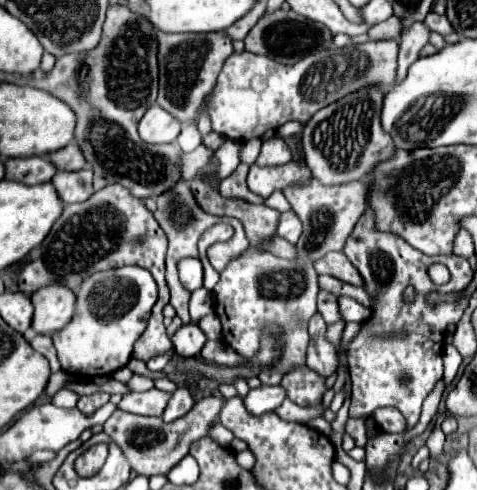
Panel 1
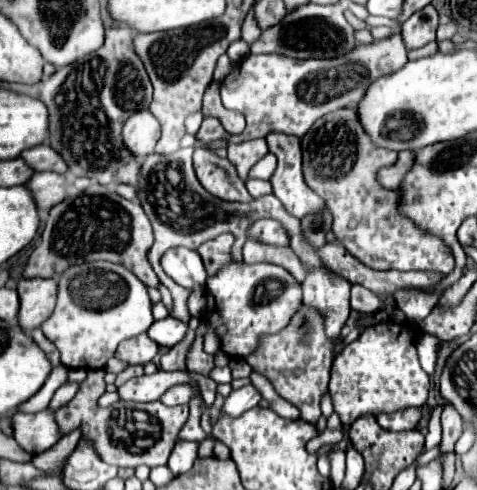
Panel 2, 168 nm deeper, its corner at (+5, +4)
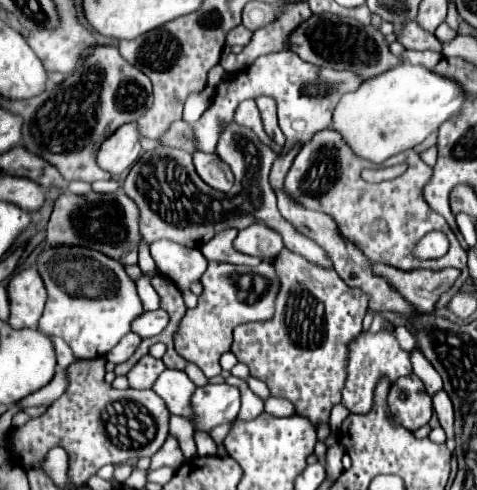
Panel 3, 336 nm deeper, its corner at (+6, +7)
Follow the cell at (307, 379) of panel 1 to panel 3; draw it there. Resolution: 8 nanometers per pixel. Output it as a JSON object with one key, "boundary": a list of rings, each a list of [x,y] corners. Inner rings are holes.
{"boundary":[[[283,249],[273,259],[273,267],[281,281],[275,299],[275,315],[269,321],[251,321],[235,327],[231,351],[241,363],[249,367],[251,377],[267,383],[273,397],[283,397],[291,401],[297,415],[309,419],[317,427],[319,423],[329,423],[331,407],[341,401],[341,389],[345,387],[347,379],[349,345],[363,331],[361,323],[367,313],[369,295],[357,287],[349,287],[335,269],[315,265],[289,249]]]}

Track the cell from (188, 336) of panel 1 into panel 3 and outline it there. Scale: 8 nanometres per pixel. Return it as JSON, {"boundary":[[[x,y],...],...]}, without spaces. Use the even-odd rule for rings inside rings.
{"boundary":[[[155,309],[155,311],[145,311],[141,313],[137,319],[133,319],[131,331],[137,333],[139,337],[155,337],[157,333],[161,333],[161,329],[165,329],[169,321],[169,315],[163,309]]]}

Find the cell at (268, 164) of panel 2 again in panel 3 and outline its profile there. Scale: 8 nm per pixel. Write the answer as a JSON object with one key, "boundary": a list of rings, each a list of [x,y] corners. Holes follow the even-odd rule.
{"boundary":[[[283,51],[283,53],[271,53],[259,57],[249,69],[243,69],[237,75],[229,75],[219,87],[215,101],[211,107],[201,115],[201,119],[193,125],[197,149],[205,153],[213,153],[219,137],[219,123],[233,121],[233,113],[237,105],[249,97],[261,97],[269,95],[277,101],[279,111],[279,125],[281,131],[287,137],[280,156],[289,152],[293,145],[307,143],[315,133],[331,127],[331,113],[337,101],[343,97],[343,93],[349,93],[361,85],[361,79],[355,73],[349,71],[333,71],[333,69],[321,69],[315,65],[309,65],[301,61],[295,53]]]}

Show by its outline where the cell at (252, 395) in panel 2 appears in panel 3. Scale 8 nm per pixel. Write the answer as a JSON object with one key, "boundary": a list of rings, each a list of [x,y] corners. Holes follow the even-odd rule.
{"boundary":[[[207,383],[197,387],[191,395],[191,411],[193,411],[193,429],[209,433],[213,427],[223,423],[233,423],[241,405],[241,395],[237,387],[227,383],[213,385]]]}

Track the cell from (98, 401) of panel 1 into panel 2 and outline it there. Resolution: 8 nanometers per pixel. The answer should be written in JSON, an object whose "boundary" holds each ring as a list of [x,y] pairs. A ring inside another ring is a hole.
{"boundary":[[[103,370],[89,371],[88,378],[80,384],[78,394],[66,406],[56,410],[58,426],[62,428],[62,432],[72,432],[80,428],[86,438],[94,440],[96,452],[108,464],[120,468],[136,468],[140,464],[146,464],[150,468],[164,466],[174,444],[178,442],[182,426],[188,420],[188,404],[168,408],[162,402],[118,402],[114,404],[114,408],[98,408],[98,398],[106,391],[106,372]]]}

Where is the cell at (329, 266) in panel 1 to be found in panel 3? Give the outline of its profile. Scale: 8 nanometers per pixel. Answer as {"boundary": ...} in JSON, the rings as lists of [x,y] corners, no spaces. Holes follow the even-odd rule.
{"boundary":[[[381,263],[373,265],[373,271],[381,273],[409,303],[425,313],[435,311],[441,293],[449,291],[461,275],[461,269],[443,269],[441,273],[433,273],[427,269],[401,271]]]}

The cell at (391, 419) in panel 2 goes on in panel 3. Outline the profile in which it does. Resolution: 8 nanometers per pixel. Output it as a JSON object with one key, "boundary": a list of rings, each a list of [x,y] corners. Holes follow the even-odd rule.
{"boundary":[[[413,373],[399,377],[391,385],[387,403],[393,419],[409,431],[417,431],[419,427],[427,425],[433,415],[431,397],[425,391],[423,381]]]}

